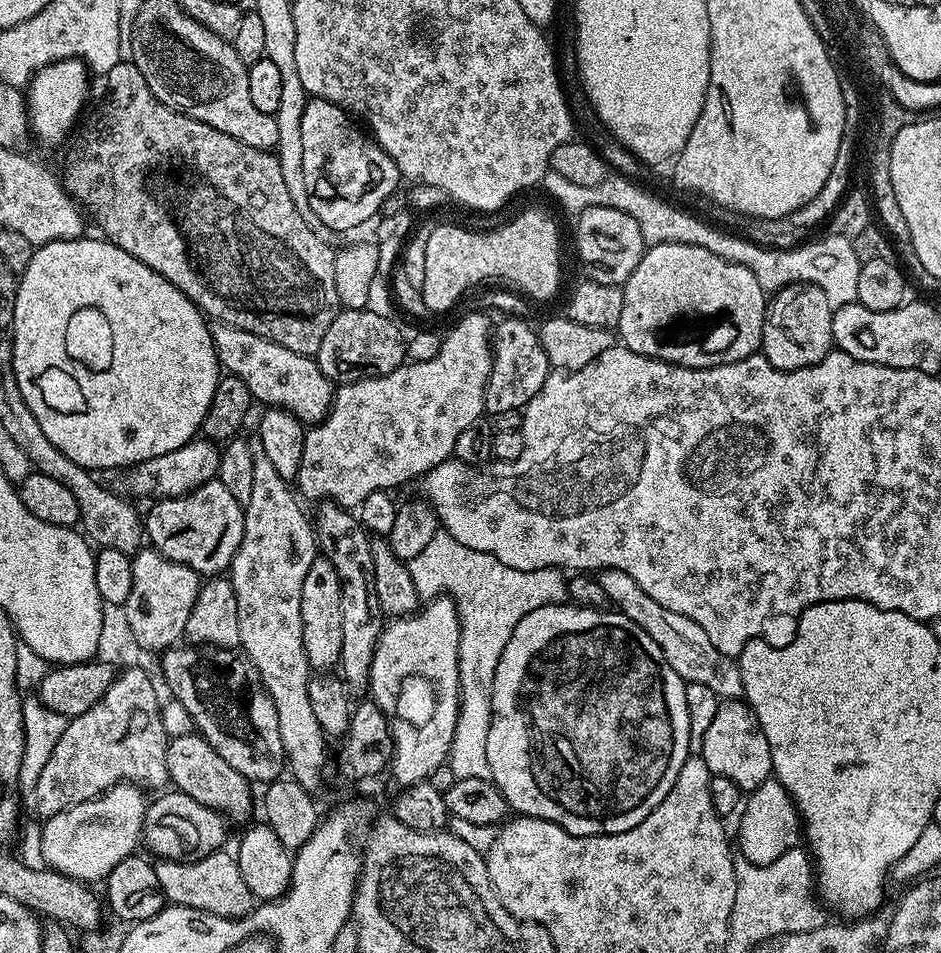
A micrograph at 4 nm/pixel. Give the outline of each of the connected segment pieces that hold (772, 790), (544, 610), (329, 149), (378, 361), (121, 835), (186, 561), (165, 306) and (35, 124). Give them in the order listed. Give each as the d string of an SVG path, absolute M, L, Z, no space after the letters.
M775 778L762 782L762 786L747 793L746 803L739 816L740 848L738 844L738 852L750 862L769 864L782 858L782 854L786 854L801 843L802 821L800 812L796 808L795 802L790 798L788 791Z
M571 602L542 606L538 610L530 610L518 626L514 626L514 634L510 634L510 642L506 642L506 650L502 650L502 658L494 662L494 694L492 695L492 721L490 734L486 737L486 759L490 761L492 783L504 795L505 802L513 813L522 816L533 816L554 822L575 836L609 836L630 830L653 812L670 794L670 786L678 778L678 770L682 770L682 762L690 754L688 751L688 735L690 734L690 714L686 714L686 681L682 679L666 662L666 654L658 650L658 642L642 630L630 618L615 610L598 608L578 608Z
M319 98L309 99L302 114L302 174L306 174L310 207L318 214L325 229L333 228L336 232L348 232L366 223L372 215L375 217L386 198L397 191L396 183L402 180L396 163L380 149L379 144L363 127L355 128L352 120L353 117L343 108Z
M346 308L336 313L322 346L318 346L315 362L326 374L326 378L337 385L355 384L358 380L369 380L385 376L398 370L406 362L406 336L388 316L372 312L367 308Z
M127 782L115 784L92 800L47 817L43 821L44 829L40 832L43 863L52 871L61 872L75 880L103 881L114 870L114 866L118 866L118 862L137 851L136 843L141 843L146 811L143 794L137 785Z
M217 478L211 480L210 482L206 482L202 486L195 488L193 492L188 492L184 496L165 496L163 498L157 499L153 504L156 505L154 505L153 508L149 510L148 516L146 512L146 515L142 520L144 525L144 535L146 537L147 543L151 545L151 547L155 548L157 552L161 552L161 554L163 554L163 556L170 562L178 562L182 566L186 566L190 570L200 573L201 577L204 578L212 578L217 574L227 573L229 569L231 569L232 559L238 550L238 546L242 542L242 534L244 533L244 510L240 503L236 501L232 495L230 495L230 490L226 490L226 486L222 486L220 479Z
M107 238L100 240L59 240L49 244L41 244L36 248L30 266L19 277L14 302L14 318L10 329L13 350L13 372L17 376L18 389L22 390L22 398L26 406L30 406L30 414L38 418L38 426L42 426L42 434L70 458L78 466L89 470L96 468L131 469L134 464L141 464L150 458L158 458L158 454L170 454L170 450L178 450L191 440L197 439L203 429L206 410L210 410L210 398L214 398L215 388L222 377L220 359L216 357L216 347L212 341L212 330L209 321L196 303L178 286L174 286L162 274L150 270L138 258L126 254L119 246Z
M59 60L37 69L32 83L26 88L28 123L35 139L37 136L44 144L62 143L61 145L69 139L70 133L81 119L80 111L88 100L88 76L90 77L90 69L83 60Z

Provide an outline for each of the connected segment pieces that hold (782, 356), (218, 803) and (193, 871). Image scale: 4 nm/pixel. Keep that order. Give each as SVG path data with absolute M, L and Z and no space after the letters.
M787 284L785 288L779 288L767 301L764 309L764 325L762 326L762 338L760 346L762 355L774 366L783 372L802 370L806 366L814 366L826 358L826 354L833 351L832 339L832 314L833 306L822 294L822 290L813 284Z
M193 734L171 737L166 750L166 770L175 791L190 794L194 802L212 808L231 823L233 820L239 826L244 826L253 819L253 785L242 774L238 774L238 770L234 770L230 762L226 762L226 758L222 758L218 750L214 750L214 746L206 743L203 736Z
M231 851L211 852L206 858L197 860L161 859L156 864L156 873L158 874L158 886L162 886L165 901L169 905L181 904L184 908L202 910L214 914L218 918L230 918L231 920L241 920L254 907L254 897L250 886L246 886L246 881L242 879L242 870L238 870L238 862Z

